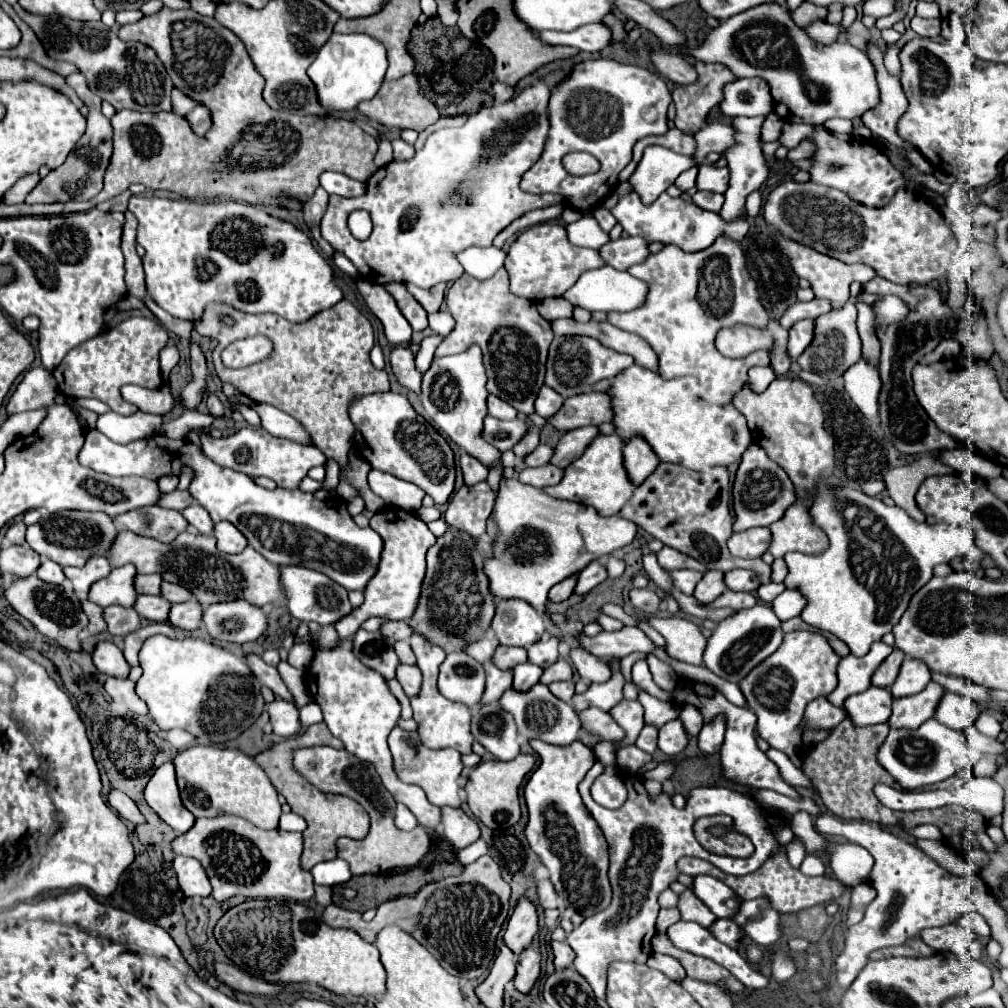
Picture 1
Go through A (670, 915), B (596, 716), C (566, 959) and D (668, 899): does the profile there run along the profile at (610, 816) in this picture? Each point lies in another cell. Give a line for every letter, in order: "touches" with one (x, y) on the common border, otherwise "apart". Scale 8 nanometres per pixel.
A: touches (656, 920)
B: touches (610, 742)
C: touches (573, 950)
D: touches (659, 895)

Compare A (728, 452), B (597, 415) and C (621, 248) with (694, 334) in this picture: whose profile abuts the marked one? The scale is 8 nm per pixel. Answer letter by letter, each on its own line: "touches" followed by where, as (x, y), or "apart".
A: touches (699, 388)
B: apart
C: touches (638, 263)

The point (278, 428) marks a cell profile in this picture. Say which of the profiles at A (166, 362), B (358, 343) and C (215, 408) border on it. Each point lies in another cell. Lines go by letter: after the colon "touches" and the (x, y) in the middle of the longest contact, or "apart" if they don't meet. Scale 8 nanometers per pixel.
A: apart
B: touches (288, 415)
C: apart

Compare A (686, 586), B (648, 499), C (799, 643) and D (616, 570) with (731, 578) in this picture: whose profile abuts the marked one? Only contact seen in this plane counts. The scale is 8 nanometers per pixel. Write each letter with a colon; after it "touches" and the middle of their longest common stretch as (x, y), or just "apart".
A: apart
B: touches (746, 569)
C: apart
D: apart

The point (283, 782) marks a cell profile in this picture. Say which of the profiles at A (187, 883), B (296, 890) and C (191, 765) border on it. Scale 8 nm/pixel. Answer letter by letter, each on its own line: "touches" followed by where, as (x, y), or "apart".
A: apart
B: touches (300, 855)
C: touches (266, 775)

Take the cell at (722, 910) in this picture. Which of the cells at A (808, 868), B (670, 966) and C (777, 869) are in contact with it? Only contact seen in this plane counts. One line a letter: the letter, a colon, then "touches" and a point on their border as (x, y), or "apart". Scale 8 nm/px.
A: apart
B: apart
C: touches (723, 882)

